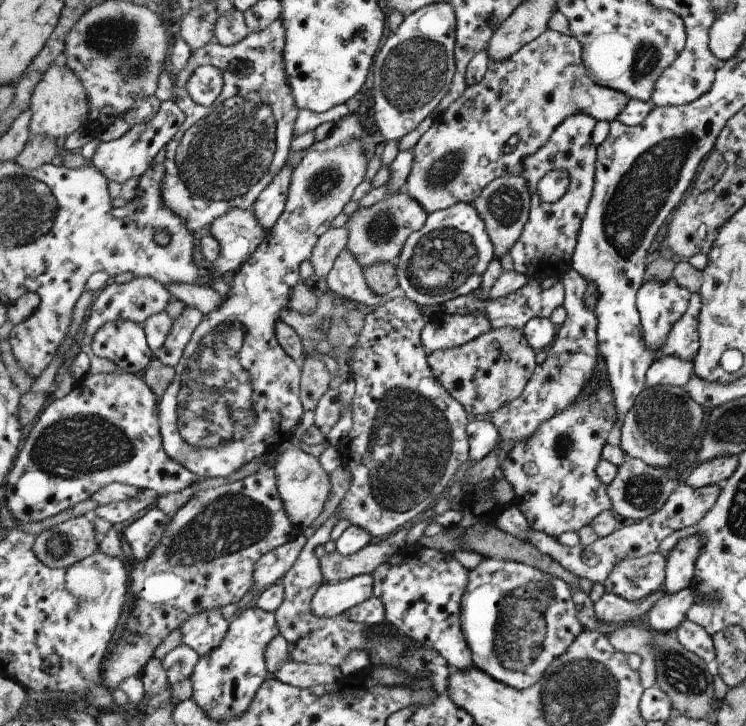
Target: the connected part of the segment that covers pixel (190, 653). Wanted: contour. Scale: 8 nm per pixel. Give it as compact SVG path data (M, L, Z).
M187 644L174 648L162 660L167 676L171 684L179 684L187 678L191 679L195 672L195 667L199 664L199 653Z

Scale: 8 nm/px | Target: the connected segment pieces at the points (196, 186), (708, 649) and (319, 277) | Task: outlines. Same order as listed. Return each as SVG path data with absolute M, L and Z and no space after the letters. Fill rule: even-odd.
M282 16L265 31L249 34L244 40L232 46L212 41L204 48L195 50L189 65L177 74L174 99L186 114L185 123L166 149L163 162L167 173L162 185L162 200L165 206L181 216L193 232L205 233L221 216L230 211L251 209L262 193L274 182L286 166L291 144L296 138L295 122L300 109L296 106L290 77L287 77L283 54L286 46L286 28ZM210 65L223 72L224 88L217 101L205 107L193 102L187 92L187 82L195 70Z
M683 620L677 628L675 628L676 639L679 644L696 654L705 663L716 658L714 654L714 646L712 644L712 638L697 624L693 624L690 620Z
M345 225L341 228L331 228L318 241L310 259L316 281L323 282L334 270L336 261L348 246L349 238L348 226Z

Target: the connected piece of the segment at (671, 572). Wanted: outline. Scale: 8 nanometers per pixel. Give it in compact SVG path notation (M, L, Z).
M691 534L679 540L673 551L665 557L665 576L662 590L665 593L674 593L682 588L691 585L694 581L693 570L695 570L695 560L697 554L701 552L703 546L703 536Z

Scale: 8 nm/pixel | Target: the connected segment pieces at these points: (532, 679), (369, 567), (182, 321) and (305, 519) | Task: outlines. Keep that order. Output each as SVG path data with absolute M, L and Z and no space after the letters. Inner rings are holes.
M500 557L488 558L470 572L470 586L462 600L462 626L475 666L511 688L527 690L534 687L551 664L563 656L586 630L578 617L572 588L557 576Z
M409 528L399 529L386 539L375 540L359 552L347 555L338 550L325 553L320 558L324 583L337 584L341 580L349 580L353 577L365 574L373 574L383 562L387 562L391 556L395 556L401 548L406 546Z
M185 306L185 310L179 314L179 318L174 319L171 334L167 336L165 344L157 350L155 356L161 359L163 364L176 367L183 358L185 349L193 338L193 333L203 319L204 314L199 308Z
M287 440L275 452L277 462L275 462L274 469L278 479L278 491L286 504L290 519L294 521L299 530L305 530L319 518L319 514L325 508L325 502L329 498L329 490L331 490L330 474L321 466L318 457L293 446L291 440Z

